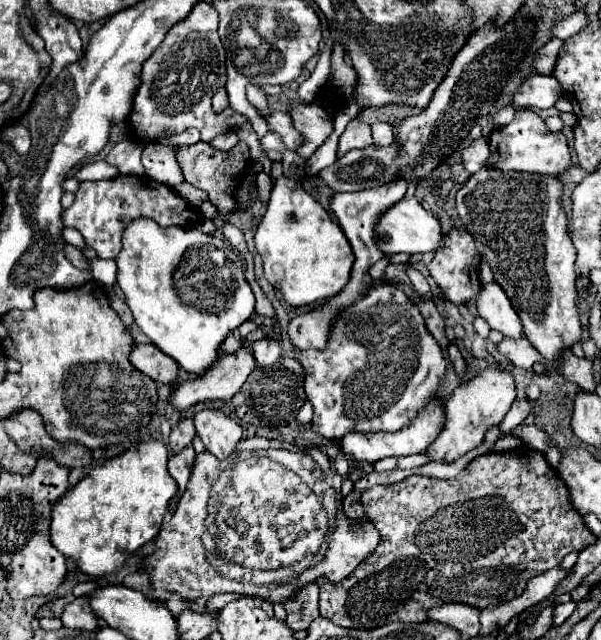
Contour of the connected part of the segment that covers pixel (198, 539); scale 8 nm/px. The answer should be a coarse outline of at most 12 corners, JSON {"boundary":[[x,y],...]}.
{"boundary":[[196,456],[174,518],[162,526],[144,570],[184,600],[242,594],[202,544],[210,488],[224,470]]}

